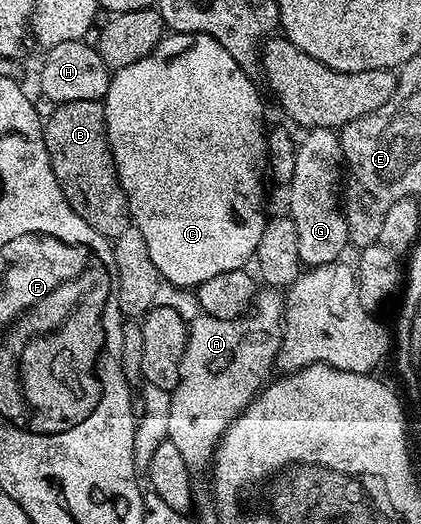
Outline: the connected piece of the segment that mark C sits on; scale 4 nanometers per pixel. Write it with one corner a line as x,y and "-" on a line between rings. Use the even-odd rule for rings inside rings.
171,32
171,33
170,33
170,34
167,34
167,35
164,35
164,37
163,37
163,41
162,41
162,42
161,42
161,43
159,43
159,44
158,44
158,45
157,45
157,47
155,47
155,48
154,48
154,49
153,49
153,50
152,50
152,51
151,51
151,52
150,52
150,53
149,53
149,54
145,54
145,58
141,58
141,62
133,62
133,66
125,66
125,67
124,67
124,68
121,68
121,69
118,69
118,71
116,71
116,72
115,72
115,73
114,73
114,75
112,75
112,78
111,78
111,81
110,81
110,82
109,82
109,90
108,90
108,91
107,91
107,94
106,94
106,96
104,96
104,97
103,97
103,99
102,99
102,101
101,101
101,103
102,103
102,106
103,106
103,109
104,109
104,110
105,110
105,126
106,126
106,127
107,127
107,137
108,137
108,138
109,138
109,146
110,146
110,147
111,147
111,153
112,153
112,154
113,154
113,162
114,162
114,163
115,163
115,165
116,165
116,166
117,166
117,174
118,174
118,175
119,175
119,181
120,181
120,182
121,182
121,186
122,186
122,187
123,187
123,189
124,189
124,190
125,190
125,194
126,194
126,195
127,195
127,201
128,201
128,202
129,202
129,210
130,210
130,211
131,211
131,222
132,222
132,225
133,225
133,226
134,226
134,228
136,228
136,230
138,230
138,231
139,231
139,233
140,233
140,234
141,234
141,238
145,238
145,246
149,246
149,258
153,258
153,266
157,266
157,270
158,270
158,271
159,271
159,274
160,274
160,277
162,277
162,279
163,279
163,280
164,280
164,281
167,281
167,282
169,282
169,283
171,283
171,284
172,284
172,285
173,285
173,286
175,286
175,287
179,287
179,288
183,288
183,289
190,289
190,290
195,290
195,289
198,289
198,286
199,286
199,284
200,284
200,283
201,283
201,282
207,282
207,281
208,281
208,280
209,280
209,278
213,278
213,277
214,277
214,275
216,275
216,274
225,274
225,273
226,273
226,272
228,272
228,271
229,271
229,270
237,270
237,269
238,269
238,268
243,268
243,267
244,267
244,265
246,265
246,263
245,263
245,262
246,262
246,260
247,260
247,263
248,263
248,261
250,261
250,260
251,260
251,259
252,259
252,257
254,257
254,254
255,254
255,251
256,251
256,250
257,250
257,242
261,242
261,230
262,230
262,229
263,229
263,226
264,226
264,223
265,223
265,215
264,215
264,216
263,216
263,176
264,176
264,180
265,180
265,173
266,173
266,172
267,172
267,137
266,137
266,135
265,135
265,127
264,127
264,128
263,128
263,100
262,100
262,98
261,98
261,97
259,97
259,92
258,92
258,90
257,90
257,89
255,89
255,83
256,83
256,81
255,81
255,80
254,80
254,79
252,79
252,77
249,77
249,76
247,76
247,75
246,75
246,74
245,74
245,70
241,70
241,66
237,66
237,62
233,62
233,58
232,58
232,56
231,56
231,55
229,55
229,50
225,50
225,46
221,46
221,42
217,42
217,41
216,41
216,40
214,40
214,39
213,39
213,38
209,38
209,34
201,34
201,33
200,33
200,32

